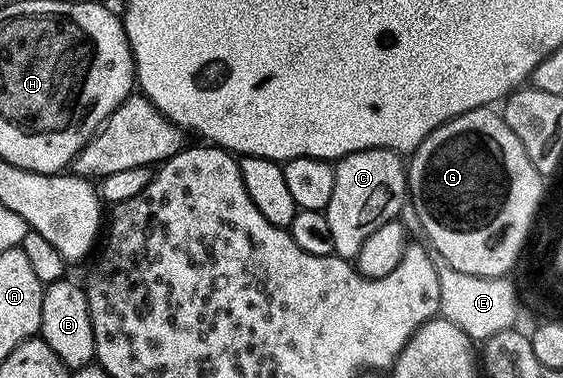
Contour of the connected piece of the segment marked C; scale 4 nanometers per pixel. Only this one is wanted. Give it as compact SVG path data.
M392 148L359 150L336 161L335 190L324 211L334 253L344 260L356 261L359 250L363 250L363 242L367 242L379 226L398 219L404 204L406 207L407 164Z

